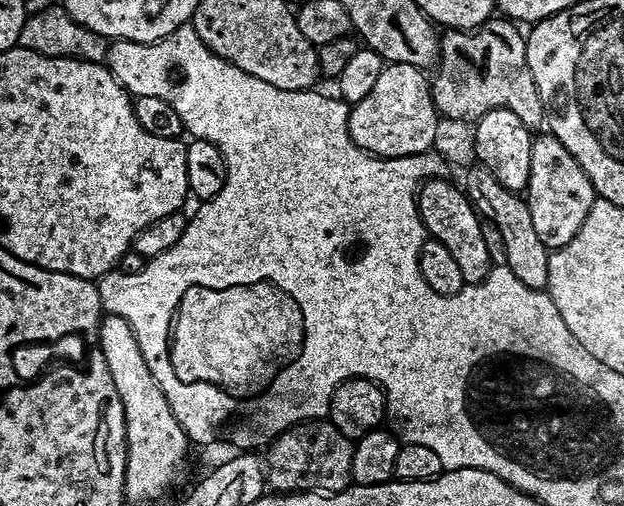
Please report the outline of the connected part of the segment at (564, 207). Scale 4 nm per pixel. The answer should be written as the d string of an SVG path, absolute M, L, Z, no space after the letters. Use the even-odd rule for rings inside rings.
M539 134L531 140L533 154L529 161L525 198L537 234L549 249L554 249L569 245L569 241L577 237L577 229L581 229L585 217L589 217L589 209L593 209L597 196L589 177L585 177L585 169L577 165L573 153L569 153L569 149L565 149L565 145L561 145L555 135Z

